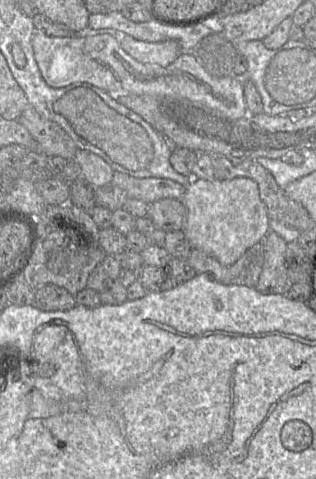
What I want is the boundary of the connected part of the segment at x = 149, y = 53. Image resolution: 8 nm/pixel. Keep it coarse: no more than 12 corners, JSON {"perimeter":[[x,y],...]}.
{"perimeter":[[125,35],[121,48],[143,64],[167,67],[181,54],[173,40]]}

